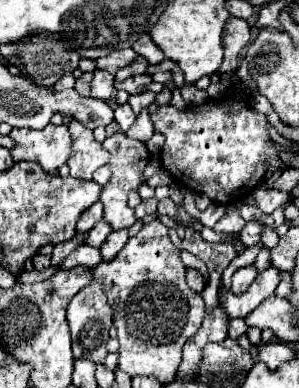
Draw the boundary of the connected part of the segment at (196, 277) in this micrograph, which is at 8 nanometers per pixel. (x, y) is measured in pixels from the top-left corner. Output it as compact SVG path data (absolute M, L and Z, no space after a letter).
M187 269L186 281L189 287L197 293L201 293L205 288L203 276L196 269Z

